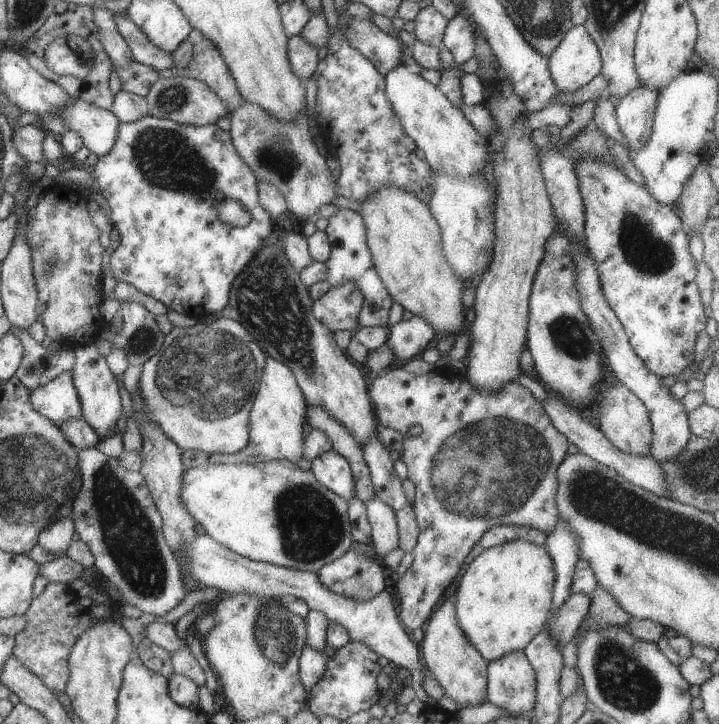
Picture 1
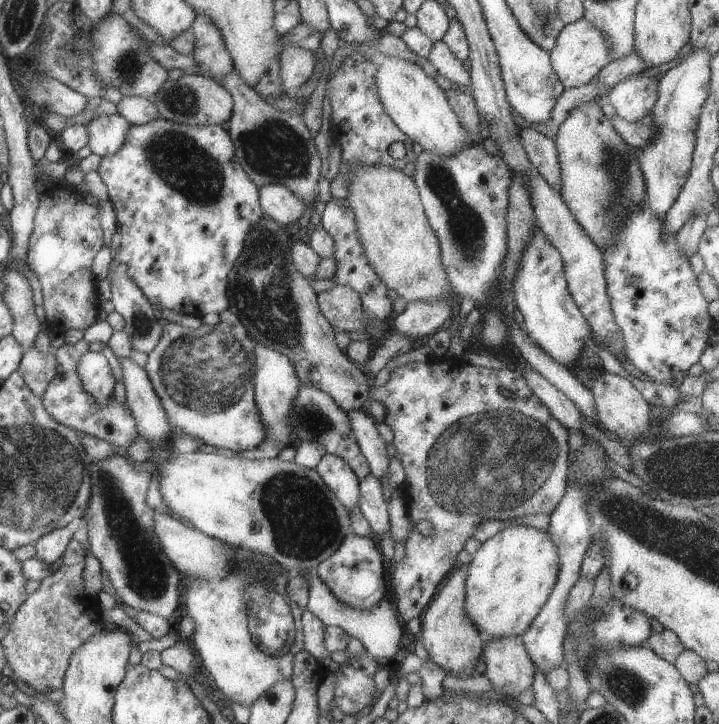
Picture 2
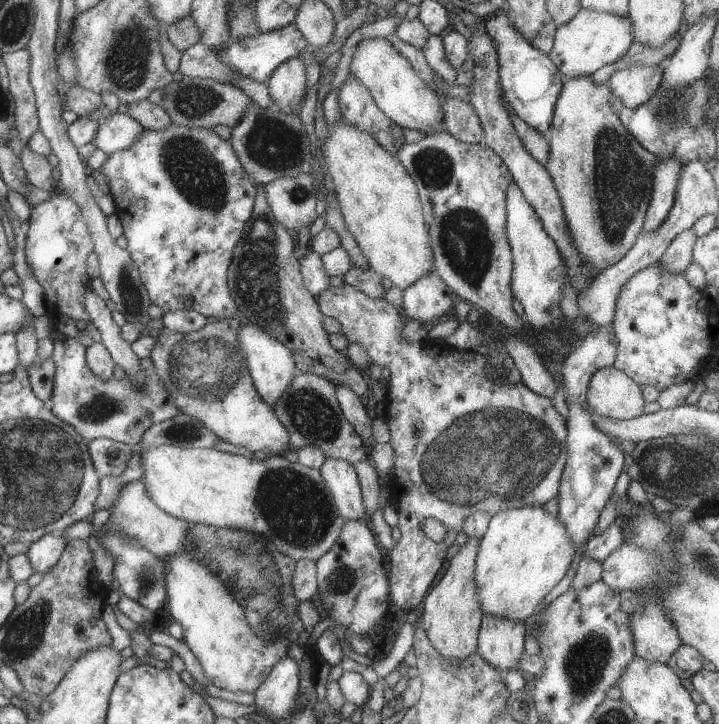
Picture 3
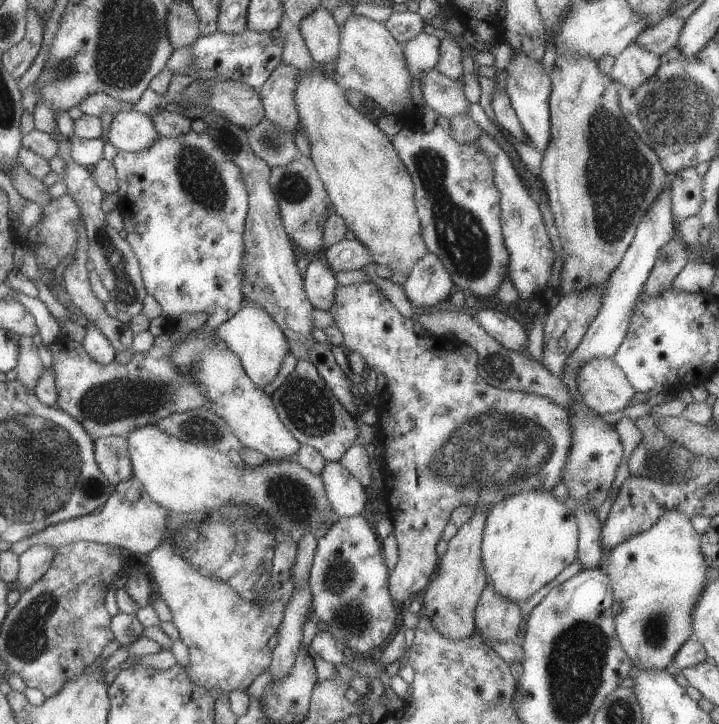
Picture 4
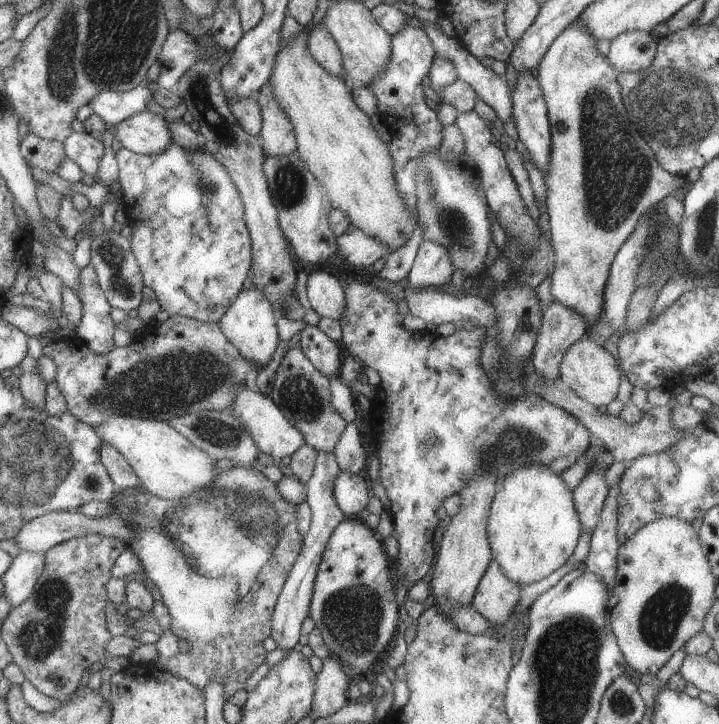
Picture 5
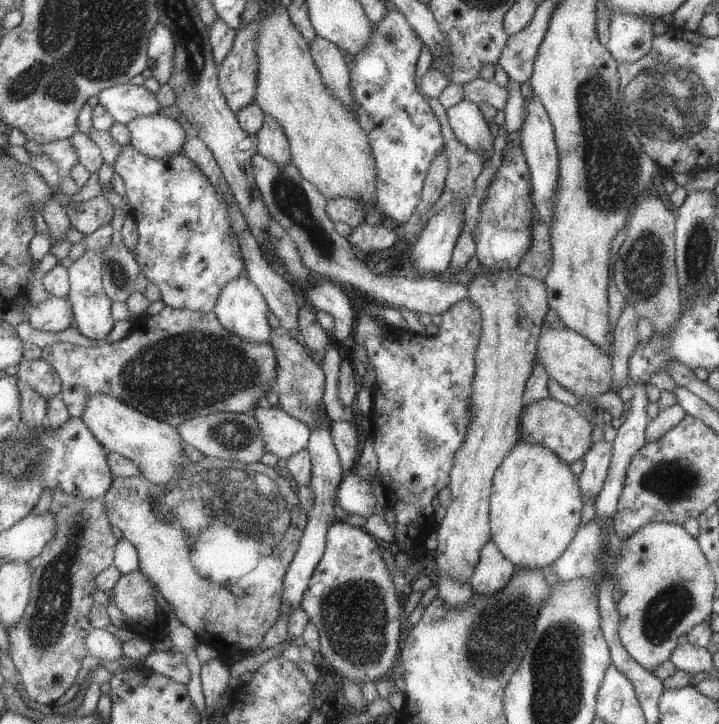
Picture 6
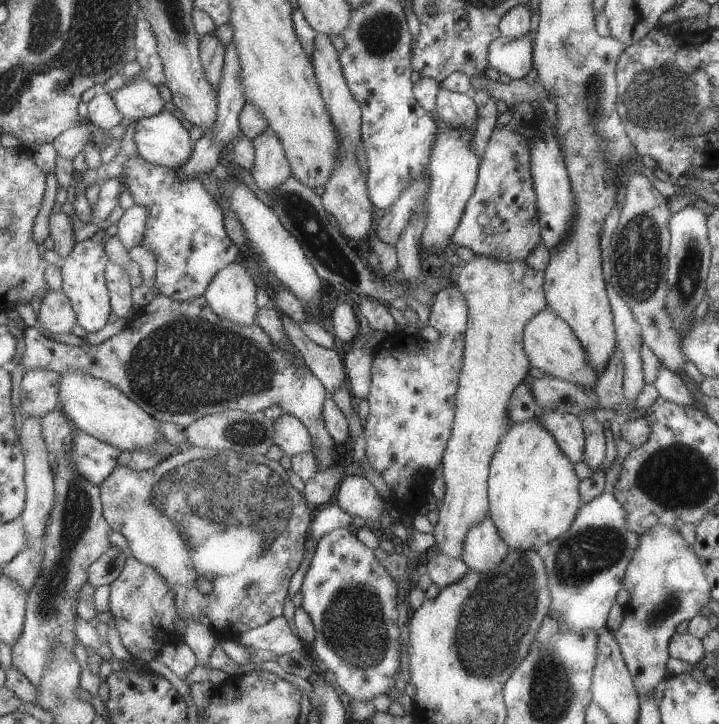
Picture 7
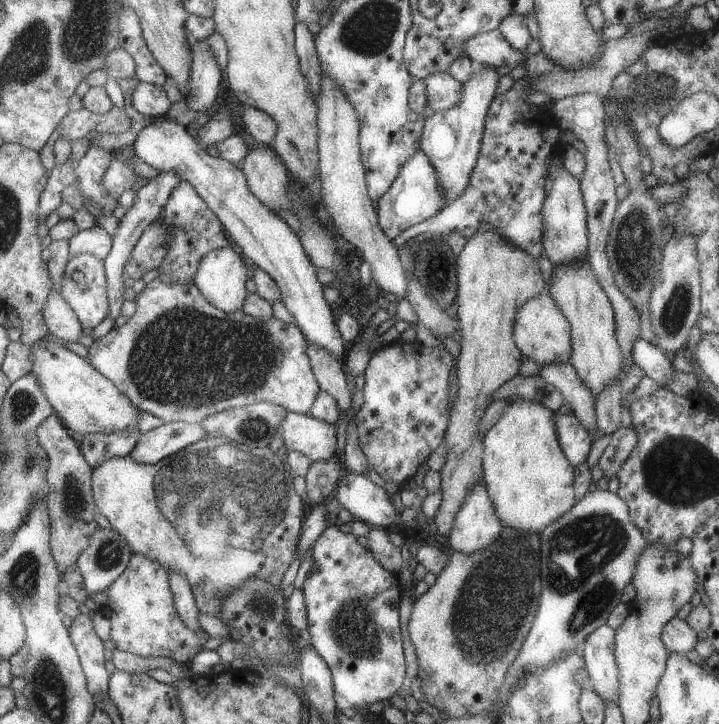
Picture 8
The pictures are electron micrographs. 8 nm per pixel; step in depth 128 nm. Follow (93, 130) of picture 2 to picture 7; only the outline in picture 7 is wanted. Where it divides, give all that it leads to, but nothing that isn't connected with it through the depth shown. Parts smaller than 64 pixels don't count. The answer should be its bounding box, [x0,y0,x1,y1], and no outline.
[134,111,192,167]

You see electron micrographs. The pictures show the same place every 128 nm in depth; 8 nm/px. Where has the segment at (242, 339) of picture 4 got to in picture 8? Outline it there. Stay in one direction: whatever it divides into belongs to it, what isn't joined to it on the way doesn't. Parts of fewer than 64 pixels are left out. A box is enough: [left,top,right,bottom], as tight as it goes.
[194,245,252,312]

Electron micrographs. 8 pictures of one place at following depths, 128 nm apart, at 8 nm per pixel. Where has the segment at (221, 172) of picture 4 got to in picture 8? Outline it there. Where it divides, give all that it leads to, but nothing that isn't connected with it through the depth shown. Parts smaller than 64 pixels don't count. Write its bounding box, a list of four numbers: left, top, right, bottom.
[158,180,233,284]

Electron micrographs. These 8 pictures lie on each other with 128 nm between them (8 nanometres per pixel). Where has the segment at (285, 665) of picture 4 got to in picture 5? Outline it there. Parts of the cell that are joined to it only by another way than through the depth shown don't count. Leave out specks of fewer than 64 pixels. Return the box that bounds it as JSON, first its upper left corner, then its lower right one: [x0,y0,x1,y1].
[271,452,346,651]

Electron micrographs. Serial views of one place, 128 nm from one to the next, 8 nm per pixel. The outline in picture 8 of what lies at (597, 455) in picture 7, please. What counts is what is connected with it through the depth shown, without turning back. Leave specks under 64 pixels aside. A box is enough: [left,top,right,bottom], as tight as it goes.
[539,362,600,436]

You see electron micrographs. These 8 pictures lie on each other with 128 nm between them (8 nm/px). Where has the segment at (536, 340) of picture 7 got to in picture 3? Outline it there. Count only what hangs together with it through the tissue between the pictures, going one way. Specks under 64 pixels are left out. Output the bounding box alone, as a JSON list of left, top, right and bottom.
[587,366,644,421]

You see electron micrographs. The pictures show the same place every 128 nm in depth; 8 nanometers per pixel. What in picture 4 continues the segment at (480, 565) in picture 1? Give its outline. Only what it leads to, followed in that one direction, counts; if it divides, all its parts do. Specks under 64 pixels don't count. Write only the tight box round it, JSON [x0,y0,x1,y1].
[482,489,579,605]

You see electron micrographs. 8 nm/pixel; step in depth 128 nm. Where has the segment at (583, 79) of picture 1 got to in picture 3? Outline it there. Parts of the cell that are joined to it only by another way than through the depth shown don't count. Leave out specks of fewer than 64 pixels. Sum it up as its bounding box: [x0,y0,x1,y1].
[549,9,633,79]

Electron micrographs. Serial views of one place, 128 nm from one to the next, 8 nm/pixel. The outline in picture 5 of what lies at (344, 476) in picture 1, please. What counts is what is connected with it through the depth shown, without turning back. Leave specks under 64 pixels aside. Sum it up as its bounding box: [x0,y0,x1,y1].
[333,471,370,517]

